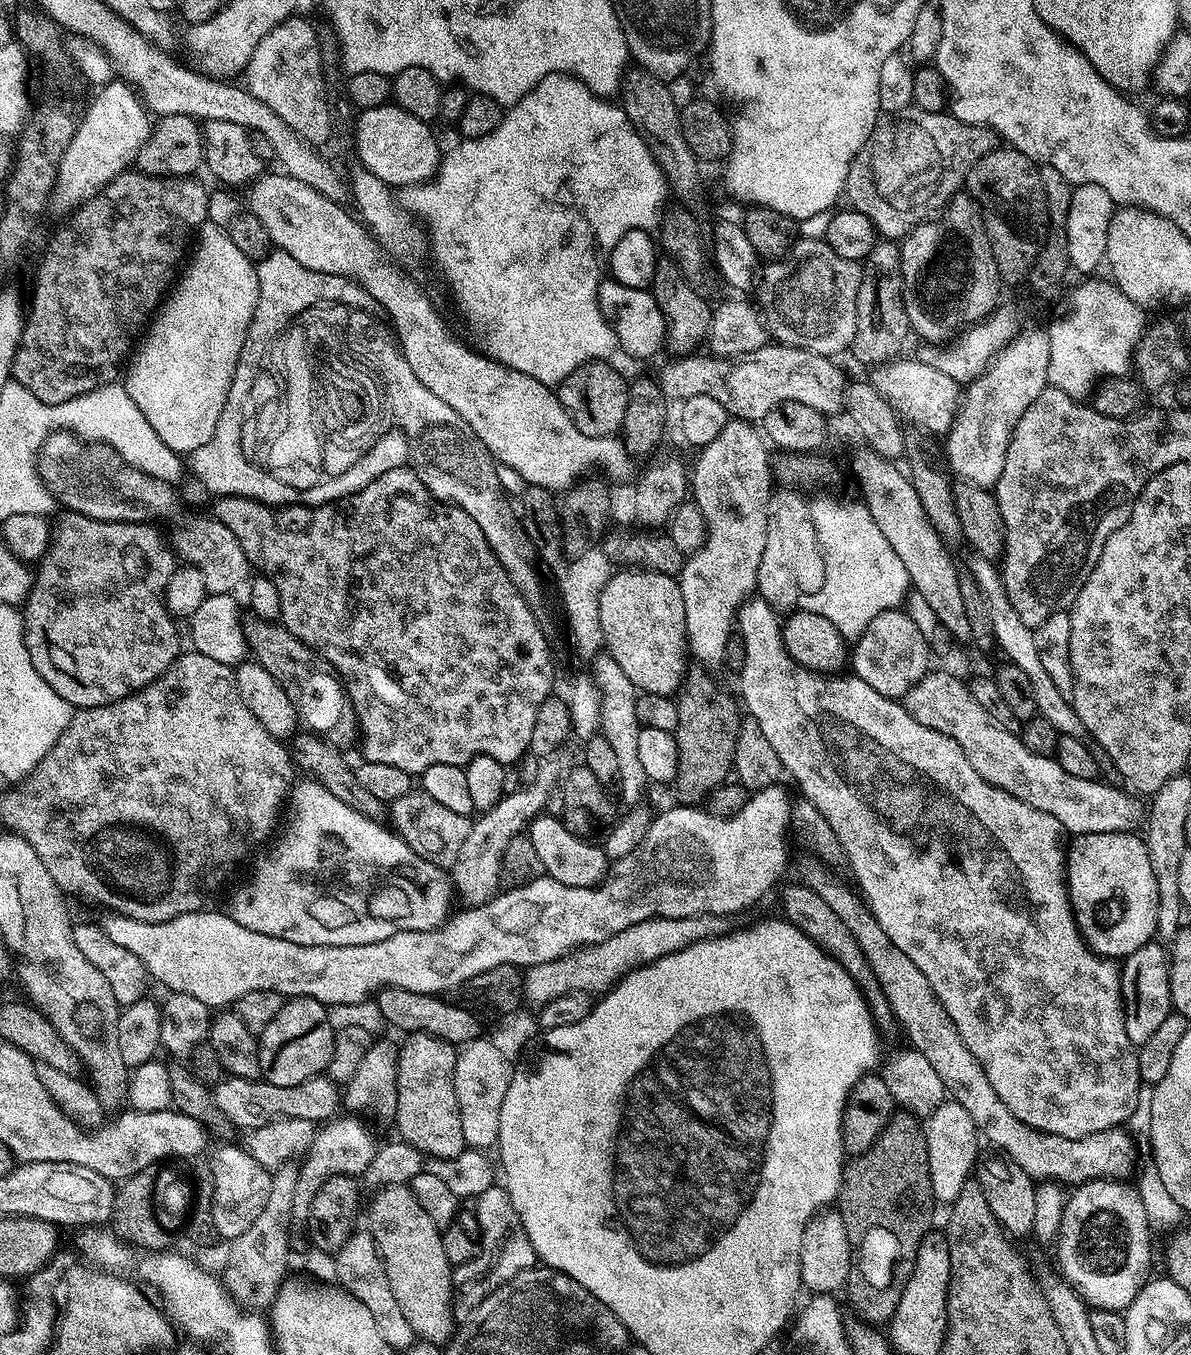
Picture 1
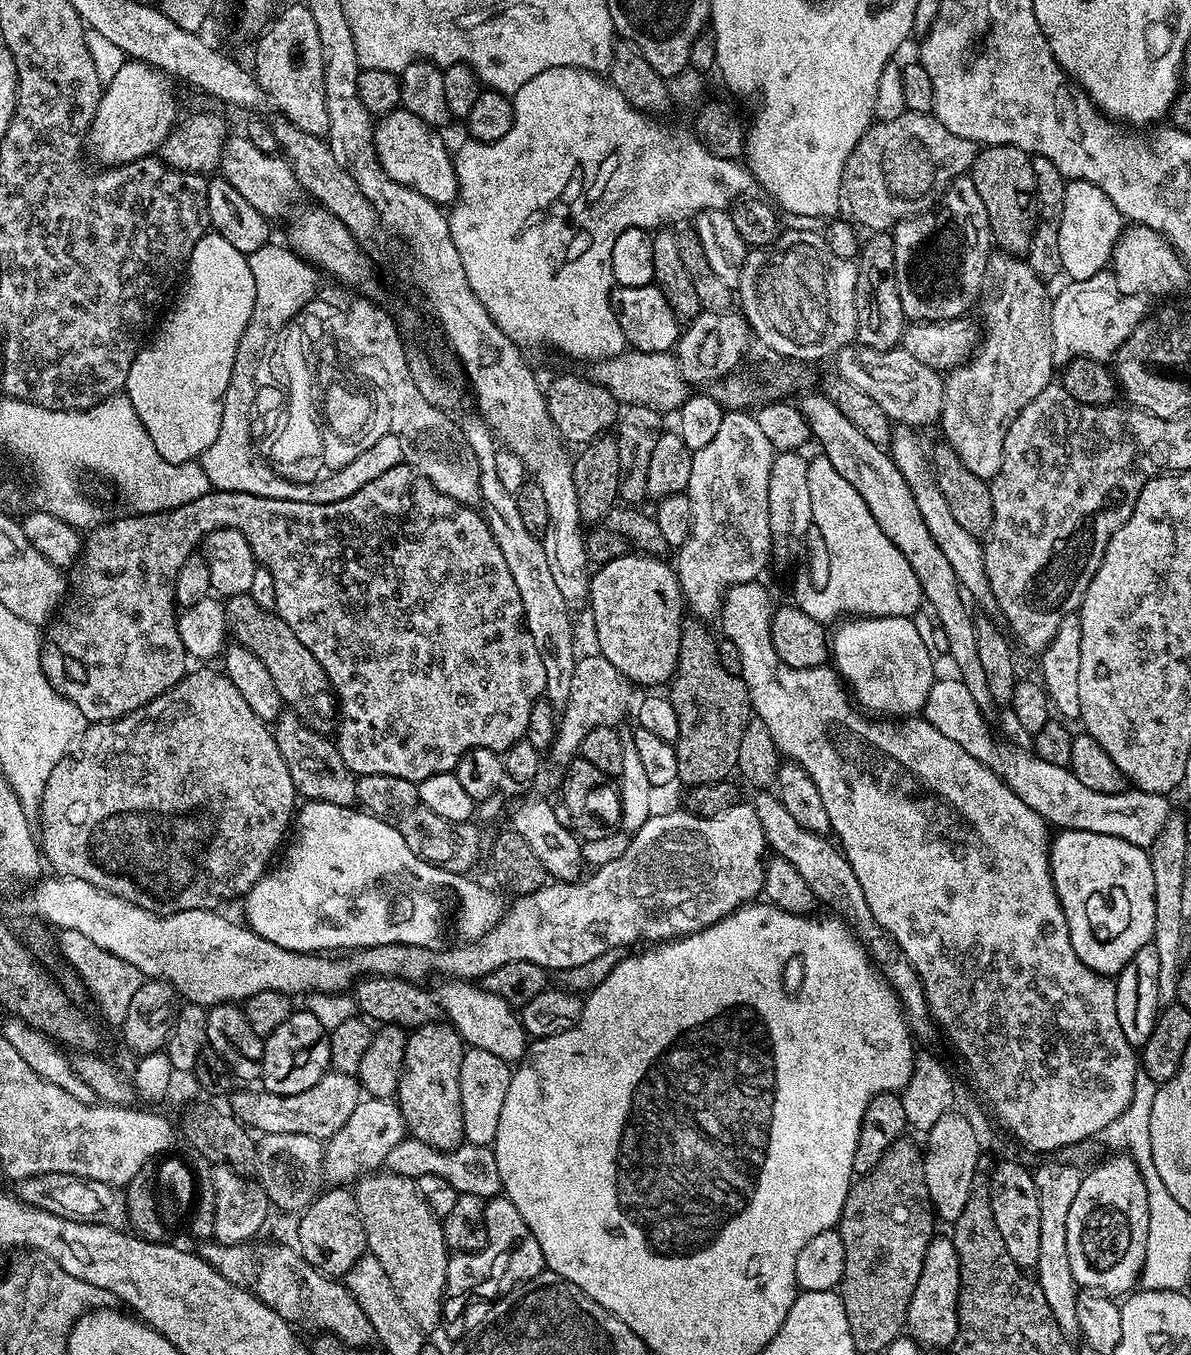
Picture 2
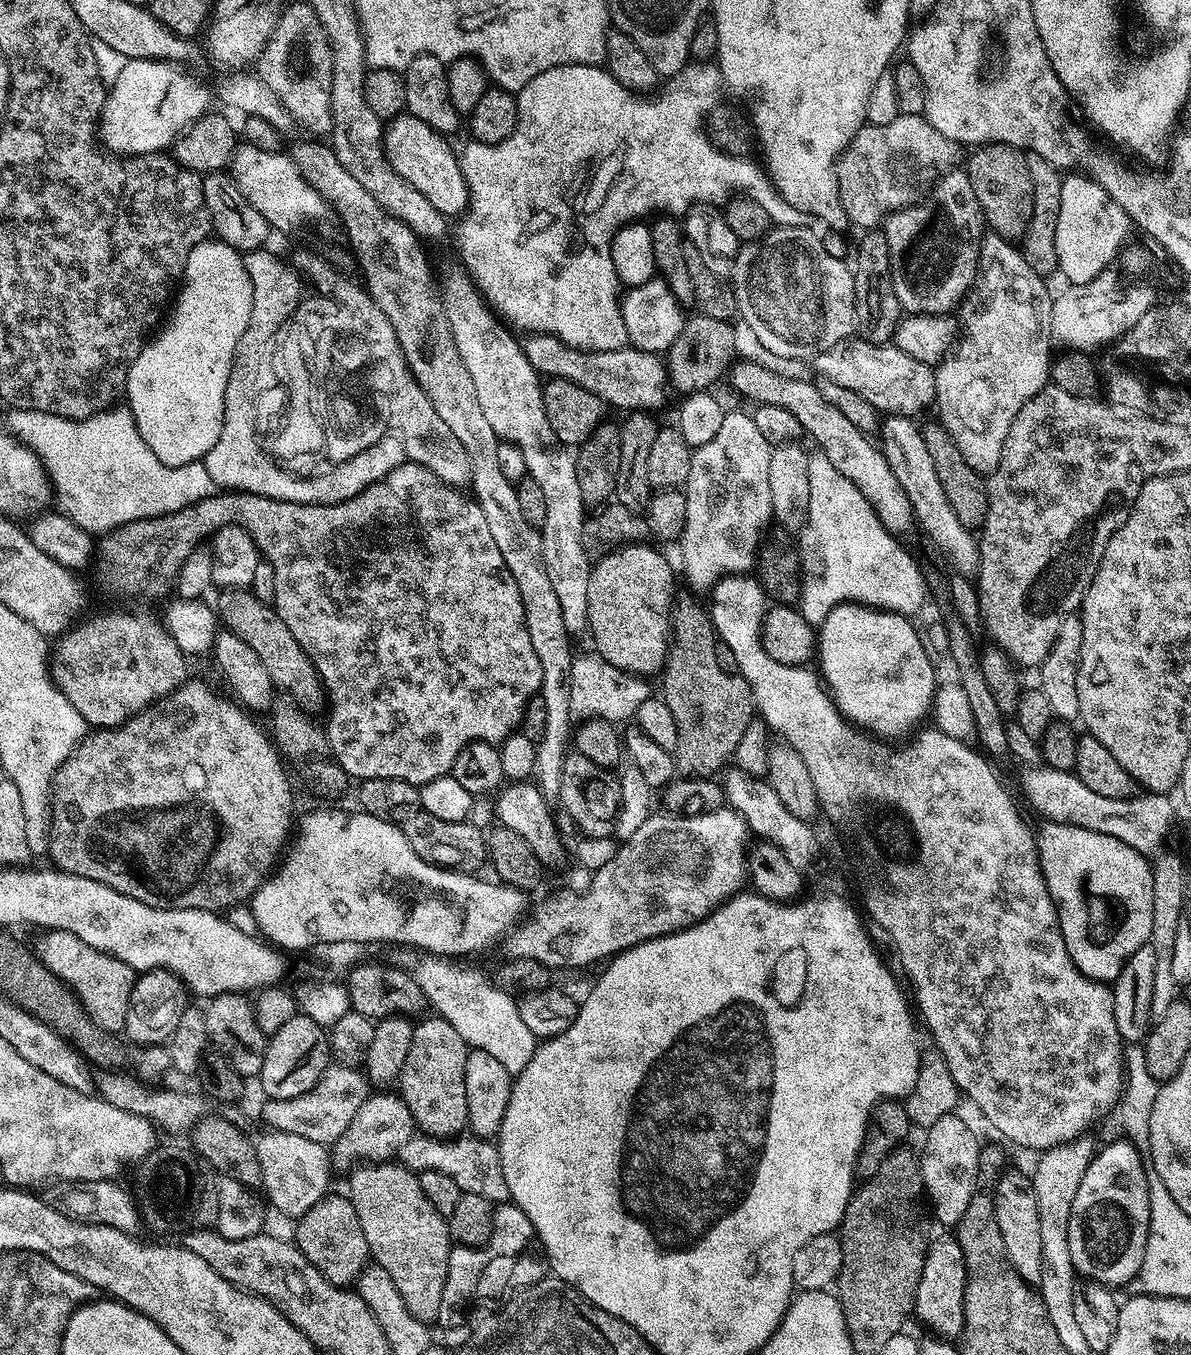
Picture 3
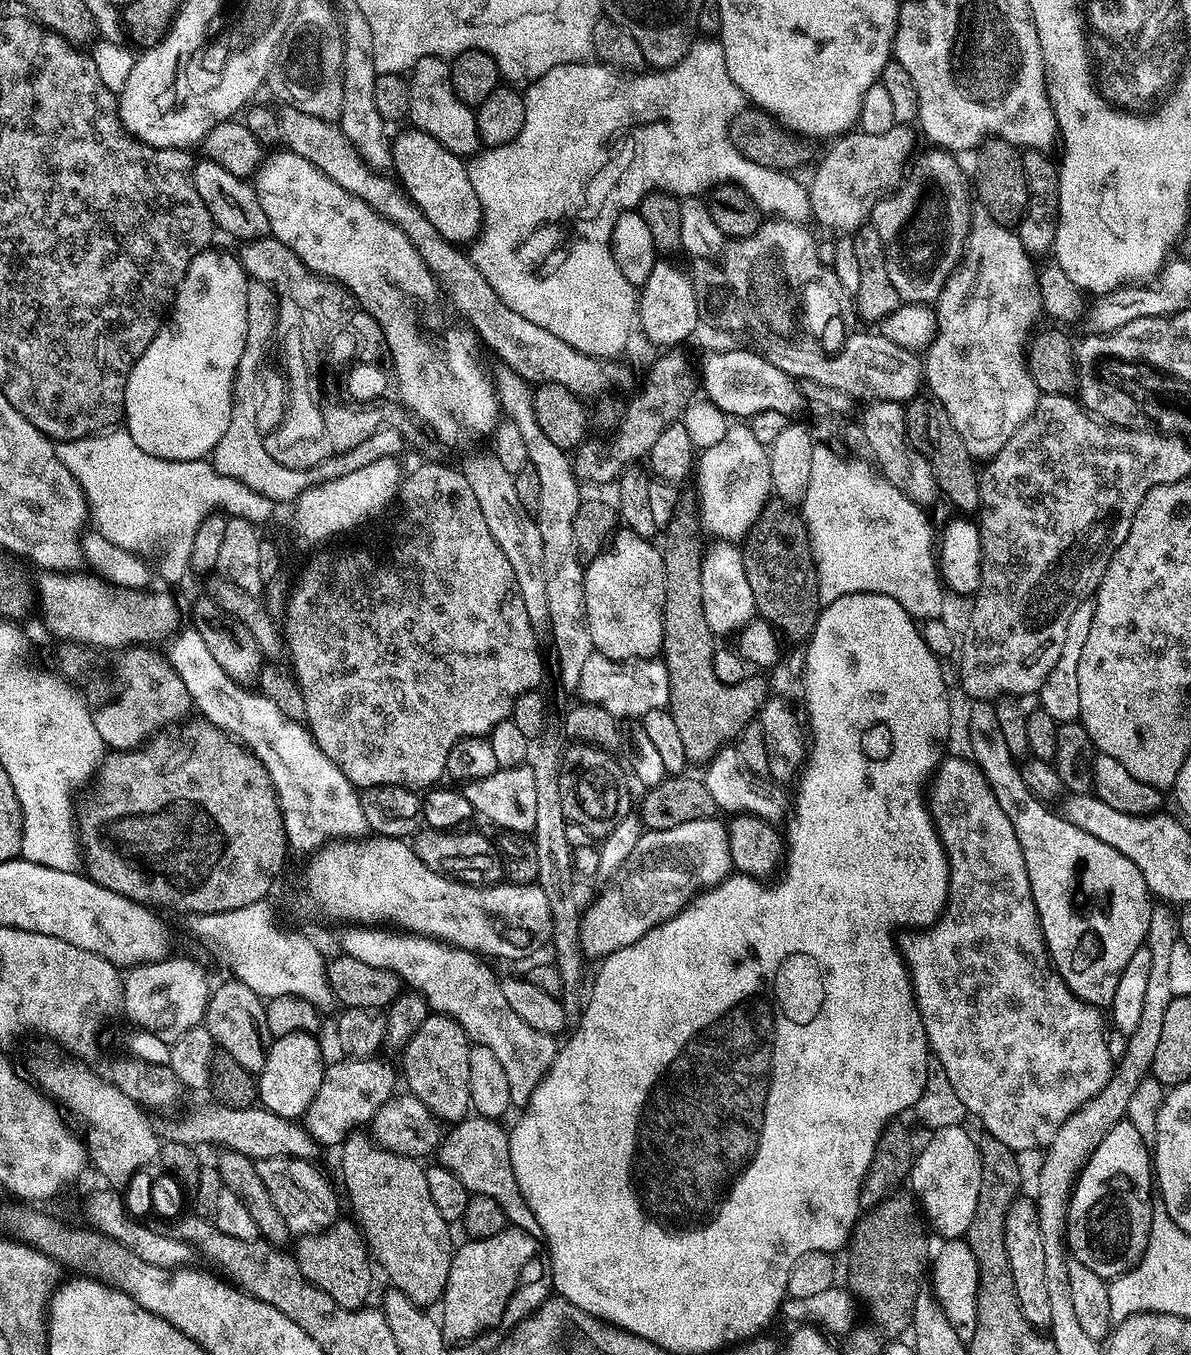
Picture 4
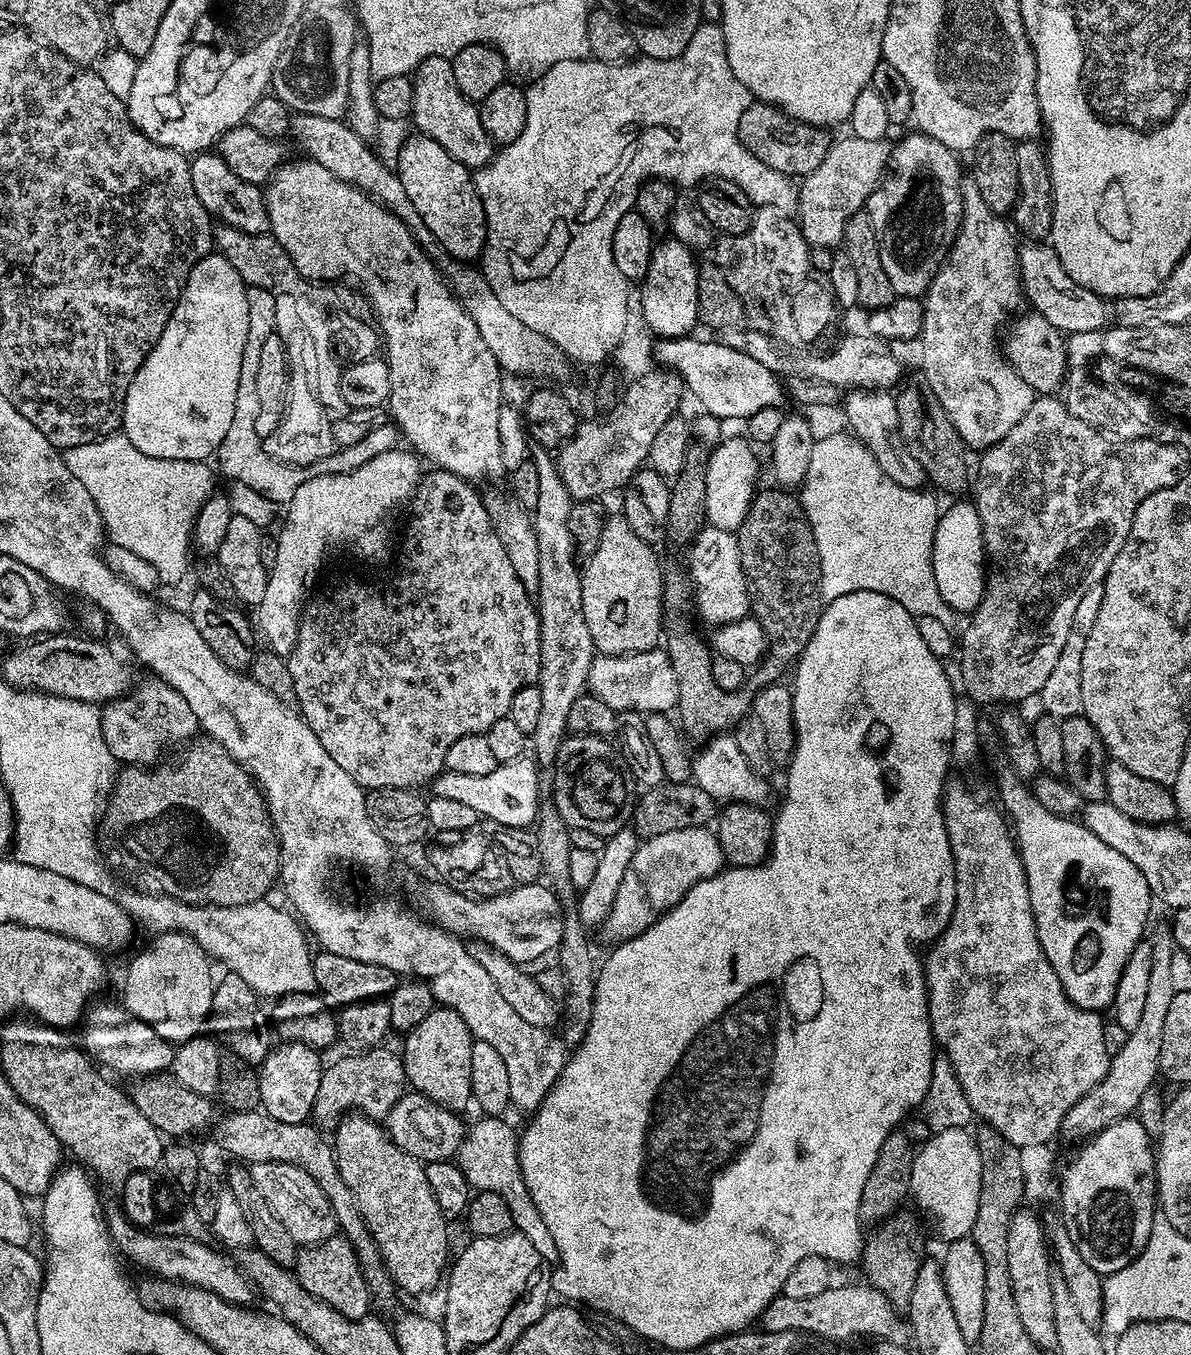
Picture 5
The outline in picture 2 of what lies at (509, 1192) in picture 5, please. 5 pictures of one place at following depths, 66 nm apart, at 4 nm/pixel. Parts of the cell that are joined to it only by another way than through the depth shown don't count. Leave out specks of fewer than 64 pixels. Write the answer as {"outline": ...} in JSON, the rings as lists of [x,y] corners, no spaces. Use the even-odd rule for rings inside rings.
{"outline":[[[408,1136],[398,1142],[398,1146],[390,1150],[390,1154],[386,1154],[383,1167],[411,1180],[418,1179],[422,1174],[438,1174],[438,1178],[446,1178],[446,1182],[450,1182],[450,1186],[454,1186],[454,1190],[459,1193],[491,1198],[501,1195],[502,1192],[495,1151],[491,1147],[483,1148],[477,1144],[465,1142],[459,1148],[443,1152],[434,1146],[426,1146],[426,1142],[418,1138]]]}

